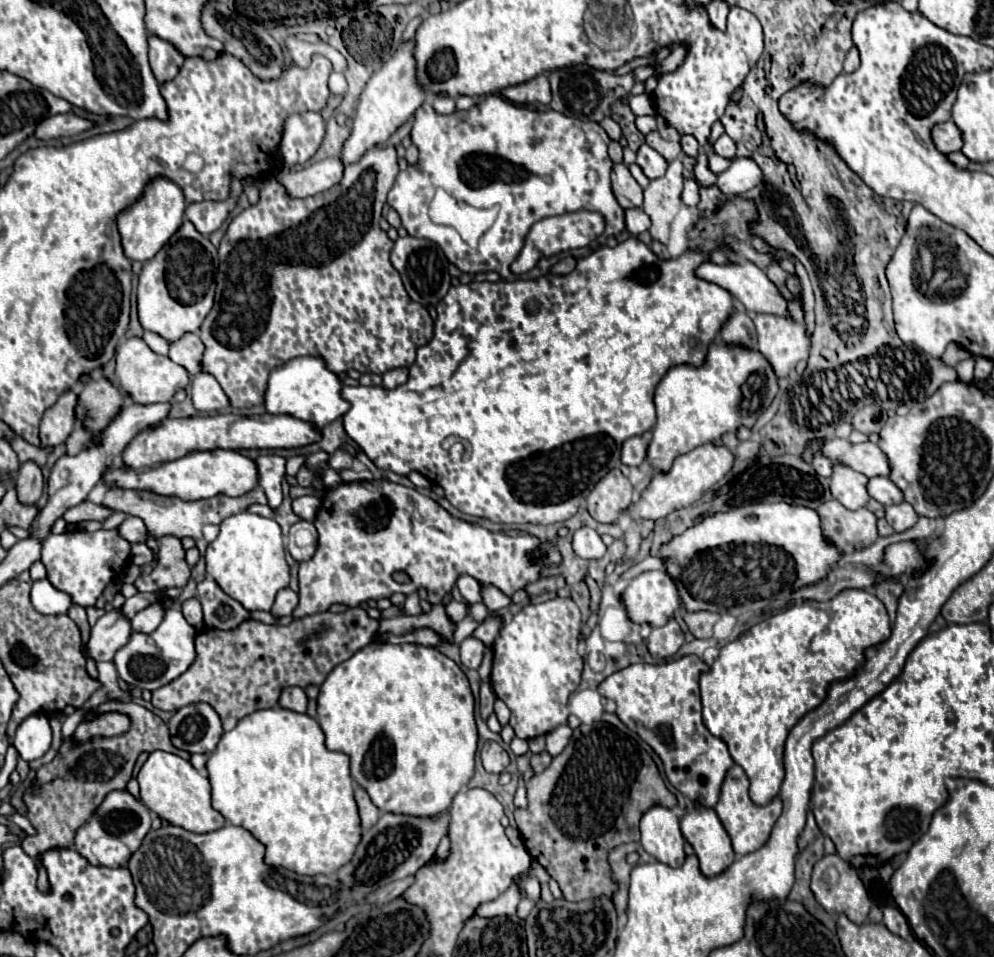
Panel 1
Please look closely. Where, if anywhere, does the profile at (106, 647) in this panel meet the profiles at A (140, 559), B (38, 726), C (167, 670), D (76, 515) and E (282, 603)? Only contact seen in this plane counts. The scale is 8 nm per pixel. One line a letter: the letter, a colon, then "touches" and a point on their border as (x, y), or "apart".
A: apart
B: apart
C: touches (122, 646)
D: apart
E: apart

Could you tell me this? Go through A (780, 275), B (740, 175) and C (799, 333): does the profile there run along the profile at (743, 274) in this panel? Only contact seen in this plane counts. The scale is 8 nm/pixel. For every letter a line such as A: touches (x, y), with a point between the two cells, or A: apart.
A: touches (771, 280)
B: apart
C: touches (776, 314)

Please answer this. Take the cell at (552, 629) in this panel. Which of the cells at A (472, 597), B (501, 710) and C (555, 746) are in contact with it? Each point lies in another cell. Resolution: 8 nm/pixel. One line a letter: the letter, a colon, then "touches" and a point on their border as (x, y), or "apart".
A: apart
B: touches (507, 708)
C: touches (555, 728)

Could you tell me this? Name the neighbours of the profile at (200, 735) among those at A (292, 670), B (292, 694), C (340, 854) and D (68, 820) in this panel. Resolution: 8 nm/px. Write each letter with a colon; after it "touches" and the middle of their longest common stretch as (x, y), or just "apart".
A: touches (210, 705)
B: apart
C: touches (217, 744)
D: touches (173, 743)

